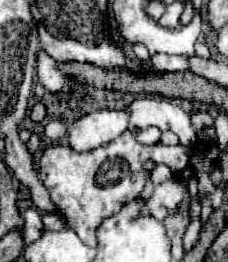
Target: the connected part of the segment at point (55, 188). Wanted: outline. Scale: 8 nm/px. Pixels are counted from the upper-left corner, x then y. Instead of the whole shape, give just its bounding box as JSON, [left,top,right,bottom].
[39,130,191,246]

